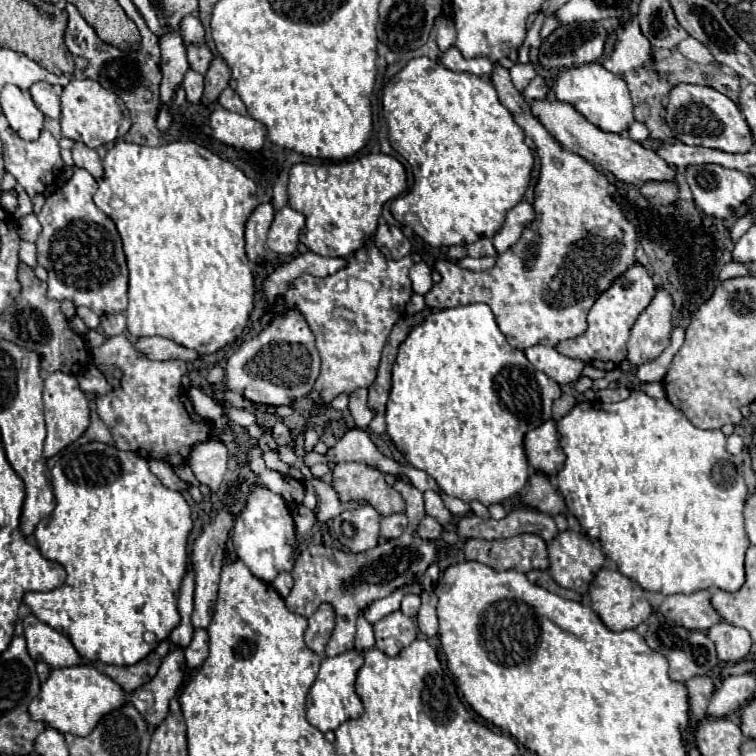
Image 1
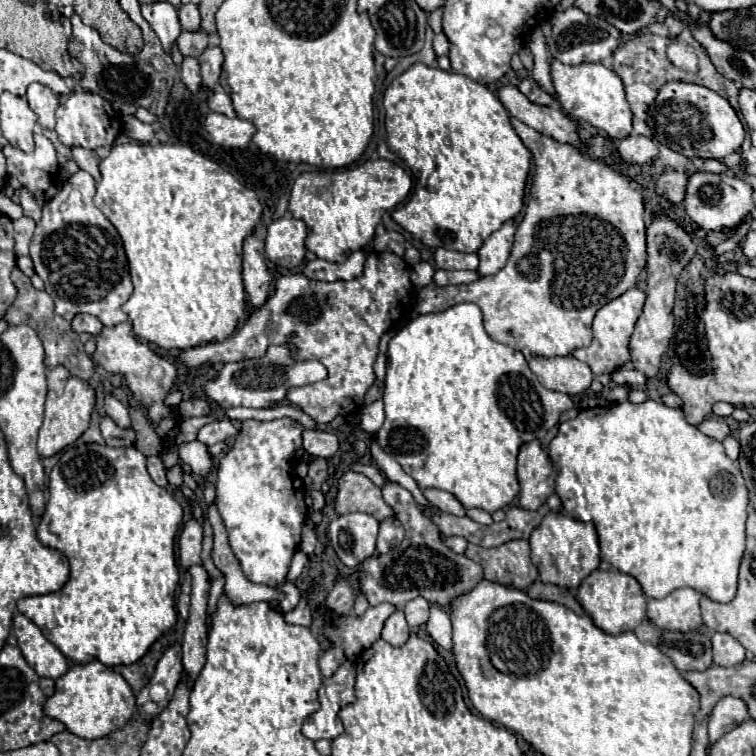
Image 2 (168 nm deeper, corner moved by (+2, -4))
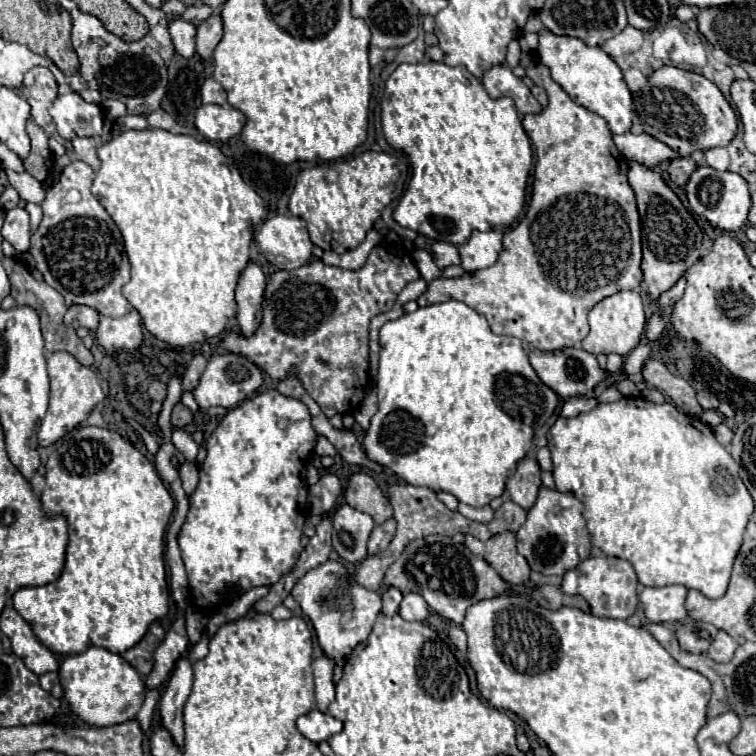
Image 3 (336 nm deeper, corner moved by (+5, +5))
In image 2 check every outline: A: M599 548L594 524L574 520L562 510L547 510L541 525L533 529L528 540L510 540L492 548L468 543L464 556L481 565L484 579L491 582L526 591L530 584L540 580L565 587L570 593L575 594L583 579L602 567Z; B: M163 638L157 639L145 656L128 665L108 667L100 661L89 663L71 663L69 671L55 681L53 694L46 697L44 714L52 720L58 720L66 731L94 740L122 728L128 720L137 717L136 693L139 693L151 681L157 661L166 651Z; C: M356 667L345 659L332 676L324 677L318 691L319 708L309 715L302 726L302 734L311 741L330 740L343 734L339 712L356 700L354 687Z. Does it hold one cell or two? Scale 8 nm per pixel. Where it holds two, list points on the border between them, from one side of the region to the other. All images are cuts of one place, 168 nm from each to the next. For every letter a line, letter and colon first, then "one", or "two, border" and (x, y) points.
A: two, border (528, 540), (529, 556), (536, 568), (539, 579)
B: two, border (111, 668), (123, 677), (135, 693)
C: one

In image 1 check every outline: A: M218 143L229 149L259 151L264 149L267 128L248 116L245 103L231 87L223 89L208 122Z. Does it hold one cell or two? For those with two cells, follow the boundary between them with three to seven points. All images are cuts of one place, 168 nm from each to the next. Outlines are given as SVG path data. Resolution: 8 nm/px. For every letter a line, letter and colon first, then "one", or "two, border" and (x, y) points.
A: two, border (217, 106), (219, 105), (227, 110), (247, 115)

